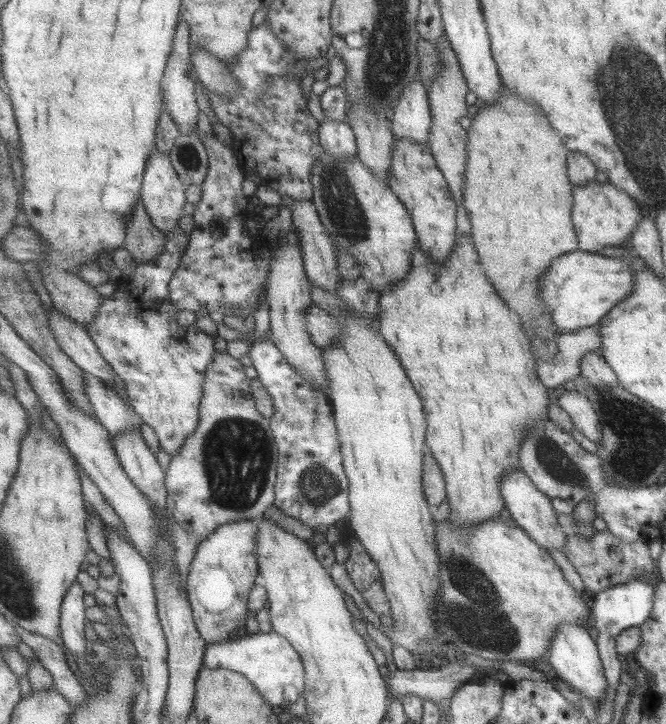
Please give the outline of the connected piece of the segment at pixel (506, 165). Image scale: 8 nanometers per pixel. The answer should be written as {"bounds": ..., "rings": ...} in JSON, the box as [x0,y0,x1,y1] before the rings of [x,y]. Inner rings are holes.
{"bounds":[464,86,579,340],"rings":[[[505,86],[496,102],[478,104],[478,112],[472,117],[467,132],[468,162],[464,206],[472,223],[470,236],[476,242],[484,274],[496,289],[498,297],[519,316],[519,322],[531,340],[532,336],[550,340],[558,332],[551,312],[540,296],[540,280],[556,258],[579,250],[571,213],[574,202],[573,186],[567,175],[567,158],[571,152],[562,140],[558,140],[556,130],[548,126],[546,118],[542,118],[538,106],[520,102],[518,98],[514,98],[513,92],[504,90],[507,90]]]}

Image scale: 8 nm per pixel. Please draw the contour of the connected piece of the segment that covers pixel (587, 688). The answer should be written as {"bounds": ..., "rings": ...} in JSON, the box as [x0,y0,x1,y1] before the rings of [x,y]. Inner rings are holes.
{"bounds":[547,622,607,704],"rings":[[[573,622],[558,626],[549,648],[547,662],[552,666],[552,673],[568,682],[582,697],[599,704],[606,699],[607,680],[604,667],[599,657],[597,643],[588,633],[587,627],[574,626]]]}

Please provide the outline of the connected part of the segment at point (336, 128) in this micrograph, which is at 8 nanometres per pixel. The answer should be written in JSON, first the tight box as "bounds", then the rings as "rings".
{"bounds":[321,116,357,158],"rings":[[[326,116],[321,126],[321,141],[324,148],[334,158],[354,158],[357,156],[357,142],[353,128],[347,120],[338,121]]]}

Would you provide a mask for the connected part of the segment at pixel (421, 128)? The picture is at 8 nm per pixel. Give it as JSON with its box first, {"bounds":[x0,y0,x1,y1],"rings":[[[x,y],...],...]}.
{"bounds":[390,75,432,146],"rings":[[[417,75],[417,79],[403,90],[395,105],[390,117],[390,129],[395,138],[407,138],[429,146],[432,123],[429,94]]]}

